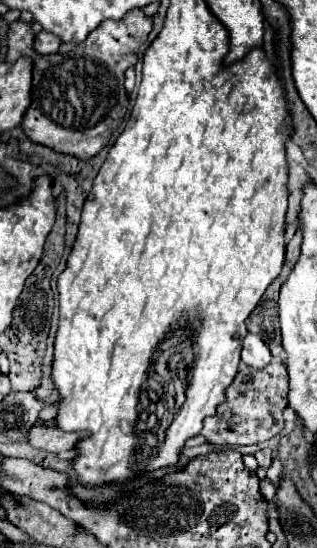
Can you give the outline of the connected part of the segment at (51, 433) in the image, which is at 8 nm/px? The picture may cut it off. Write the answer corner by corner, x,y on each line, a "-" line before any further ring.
36,424
28,434
26,434
26,440
30,446
38,448
38,450
46,450
46,452
54,452
54,454
60,454
60,452
70,452
74,448
74,444
78,442
78,436
82,434
76,434
76,432
62,432
54,426
42,426
42,424

